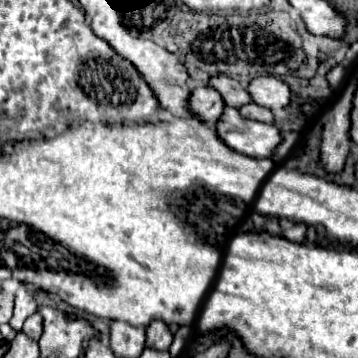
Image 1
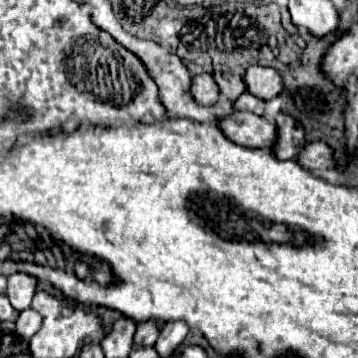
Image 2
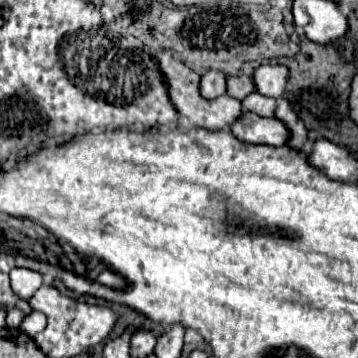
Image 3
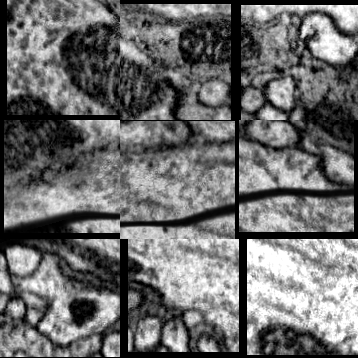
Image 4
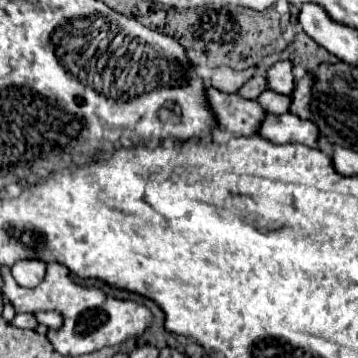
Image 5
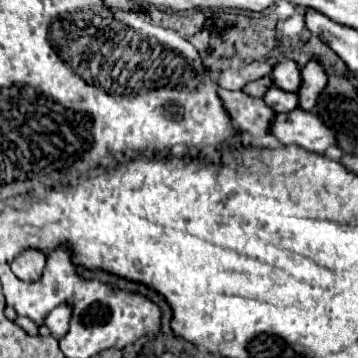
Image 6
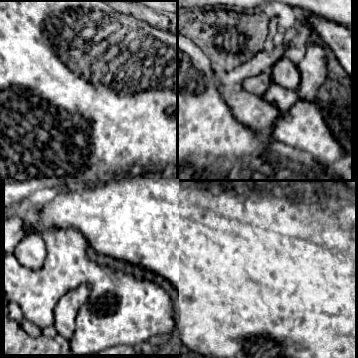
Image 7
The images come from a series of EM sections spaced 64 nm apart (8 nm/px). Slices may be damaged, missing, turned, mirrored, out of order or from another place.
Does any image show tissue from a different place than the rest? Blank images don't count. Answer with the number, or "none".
none

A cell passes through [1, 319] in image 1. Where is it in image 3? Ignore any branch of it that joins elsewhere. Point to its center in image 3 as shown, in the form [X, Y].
[15, 316]

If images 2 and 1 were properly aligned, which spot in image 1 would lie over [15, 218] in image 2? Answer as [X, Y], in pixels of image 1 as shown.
[23, 224]

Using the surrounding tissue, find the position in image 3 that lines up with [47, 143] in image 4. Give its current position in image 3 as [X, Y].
[40, 133]

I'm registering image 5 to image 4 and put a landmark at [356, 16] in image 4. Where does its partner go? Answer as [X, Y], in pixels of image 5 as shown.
[352, 2]

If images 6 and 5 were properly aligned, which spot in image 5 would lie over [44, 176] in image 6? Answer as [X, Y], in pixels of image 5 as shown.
[44, 176]

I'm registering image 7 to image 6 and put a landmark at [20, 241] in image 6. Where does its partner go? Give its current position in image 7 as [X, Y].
[24, 236]

